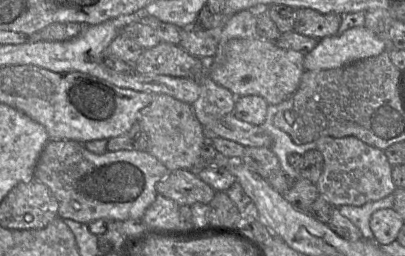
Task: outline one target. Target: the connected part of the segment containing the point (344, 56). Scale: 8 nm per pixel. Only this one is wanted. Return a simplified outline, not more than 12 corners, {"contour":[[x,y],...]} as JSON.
{"contour":[[365,26],[325,37],[304,55],[305,71],[378,56],[387,44]]}

